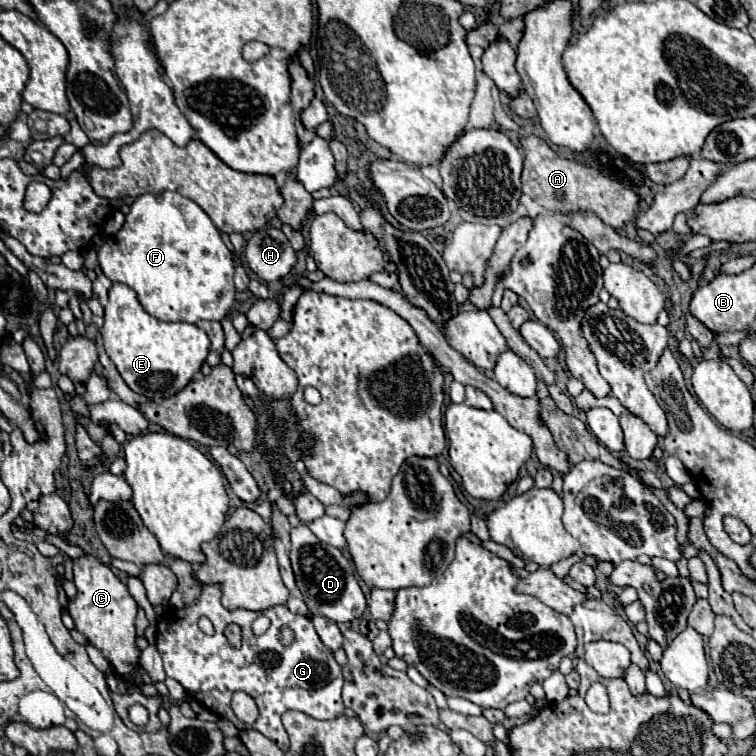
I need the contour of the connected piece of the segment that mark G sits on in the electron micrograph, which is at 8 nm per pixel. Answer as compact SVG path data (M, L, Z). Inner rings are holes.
M206 585L204 591L202 591L202 597L198 599L196 605L190 605L186 609L168 609L160 621L158 621L158 637L156 637L156 645L158 645L158 651L162 655L162 661L164 661L164 671L166 671L166 677L172 677L176 679L178 683L182 683L182 687L196 699L200 701L202 705L206 705L210 711L218 713L220 717L232 721L238 729L256 729L260 731L262 735L266 735L268 739L272 739L282 751L288 751L290 743L288 743L288 733L286 729L282 727L282 713L288 711L288 709L294 709L294 711L302 711L306 715L312 715L316 719L334 719L338 715L344 713L344 703L340 699L340 691L342 691L342 673L340 673L340 665L336 663L334 655L330 649L326 649L312 625L312 621L306 617L306 615L294 615L290 613L284 605L276 605L276 607L270 607L268 611L248 611L248 609L226 609L222 603L220 603L220 589L218 585ZM200 615L206 615L212 623L214 623L214 629L216 633L212 637L208 637L204 631L200 631L198 627L198 619ZM260 615L266 615L272 623L268 627L268 631L260 637L256 637L250 629L252 621ZM228 623L238 623L242 627L242 645L240 649L234 649L228 639L224 637L224 629ZM282 627L288 627L292 633L294 633L294 641L284 645L280 641L280 629ZM234 691L246 691L250 697L254 697L254 701L258 703L258 709L260 709L260 717L256 723L252 725L246 725L242 723L230 709L230 699L232 699L232 693Z

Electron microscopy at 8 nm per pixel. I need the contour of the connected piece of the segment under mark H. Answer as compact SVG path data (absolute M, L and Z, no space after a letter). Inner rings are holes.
M276 227L256 231L244 249L244 257L248 267L268 283L286 277L296 263L296 251Z

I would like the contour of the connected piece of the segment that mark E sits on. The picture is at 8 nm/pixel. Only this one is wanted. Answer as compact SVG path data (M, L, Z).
M114 283L108 295L110 301L106 305L104 327L100 333L106 353L126 385L154 403L182 391L206 361L210 349L206 333L192 323L168 323L152 317L144 311L136 293L122 283Z

